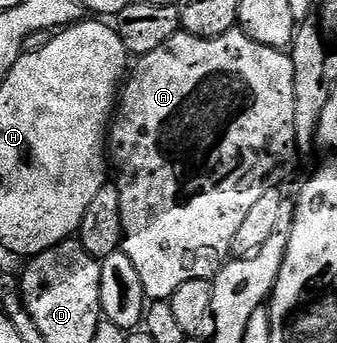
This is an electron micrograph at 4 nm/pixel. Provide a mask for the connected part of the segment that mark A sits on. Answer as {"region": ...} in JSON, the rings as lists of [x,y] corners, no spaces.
{"region":[[[234,27],[218,37],[196,37],[184,31],[171,35],[163,47],[155,47],[147,55],[136,58],[127,80],[119,93],[115,112],[107,130],[107,157],[111,169],[117,172],[115,184],[119,191],[119,207],[123,215],[123,235],[120,252],[131,259],[131,264],[143,283],[143,291],[149,301],[168,301],[191,279],[208,281],[230,260],[233,240],[243,224],[243,218],[251,212],[251,206],[267,191],[281,187],[297,165],[297,136],[295,135],[295,67],[288,52],[272,49]]]}

